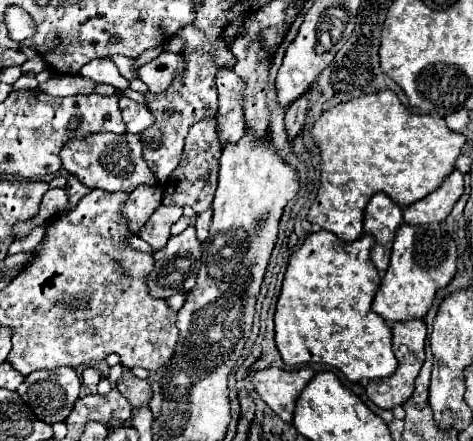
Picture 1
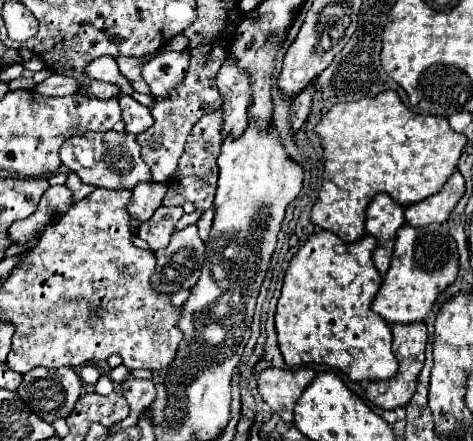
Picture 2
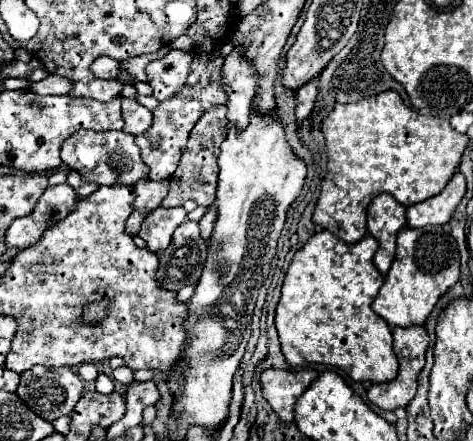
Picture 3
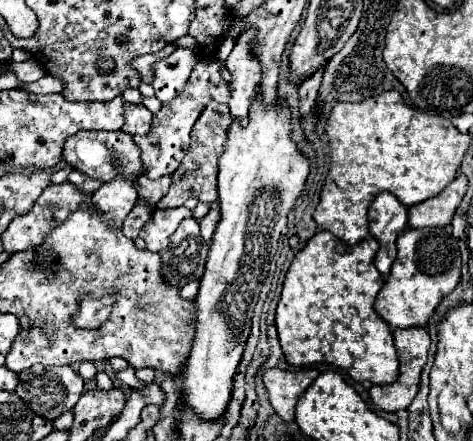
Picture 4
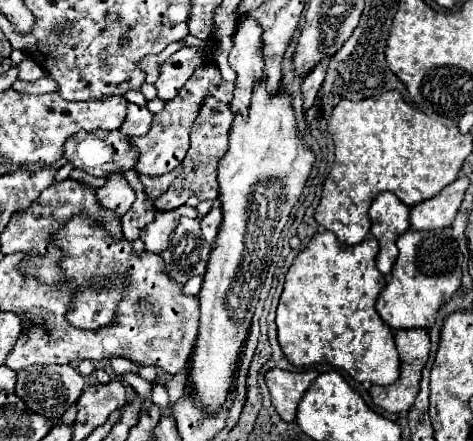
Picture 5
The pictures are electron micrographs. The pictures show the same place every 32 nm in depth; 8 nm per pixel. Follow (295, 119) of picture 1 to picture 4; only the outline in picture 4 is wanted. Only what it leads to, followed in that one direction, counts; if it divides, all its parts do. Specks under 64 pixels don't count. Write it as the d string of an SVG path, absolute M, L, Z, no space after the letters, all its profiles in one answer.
M326 66L318 68L318 72L314 72L312 76L308 76L308 80L304 80L300 84L300 90L298 92L300 92L300 114L302 116L306 116L312 110L314 102L316 102L316 94L318 94L318 88L320 88L320 82L322 82L324 68Z

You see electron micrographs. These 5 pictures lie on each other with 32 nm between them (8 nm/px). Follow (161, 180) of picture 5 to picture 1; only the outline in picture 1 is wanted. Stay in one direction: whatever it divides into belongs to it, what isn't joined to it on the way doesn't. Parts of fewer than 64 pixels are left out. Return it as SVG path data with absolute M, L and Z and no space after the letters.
M140 186L136 188L126 204L122 206L122 214L128 220L128 228L132 234L138 234L142 224L152 216L152 212L162 204L164 198L164 186Z

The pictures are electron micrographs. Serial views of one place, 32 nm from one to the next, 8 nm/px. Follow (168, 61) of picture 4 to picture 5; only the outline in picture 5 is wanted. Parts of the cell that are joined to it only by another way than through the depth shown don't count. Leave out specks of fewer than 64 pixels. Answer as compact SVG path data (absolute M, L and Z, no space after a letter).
M186 46L186 48L180 48L176 54L172 54L170 60L162 64L160 78L156 82L158 98L172 100L176 96L176 92L184 86L188 76L192 76L192 72L196 68L200 68L200 64L204 64L204 60L206 60L206 52L200 48Z

